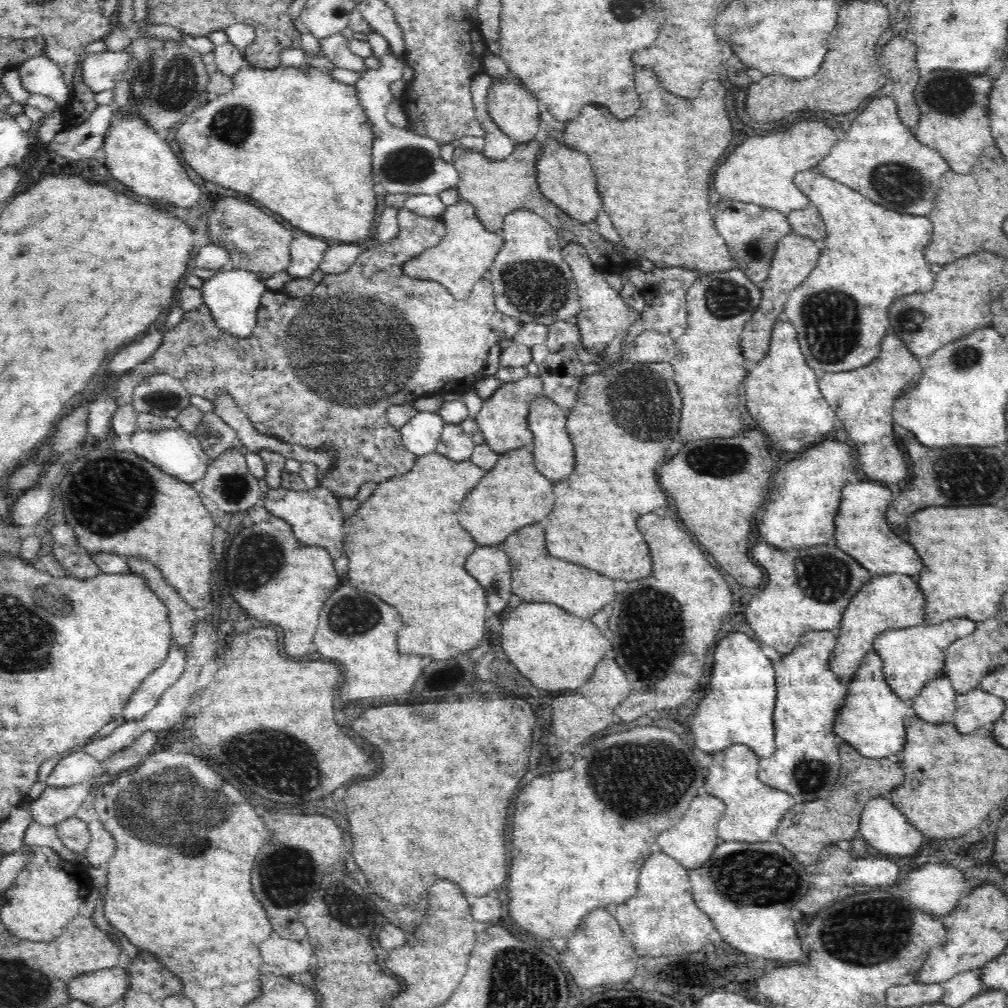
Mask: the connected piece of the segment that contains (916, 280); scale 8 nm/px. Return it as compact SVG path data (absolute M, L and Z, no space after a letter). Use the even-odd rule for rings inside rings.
M815 169L796 173L795 184L820 211L828 230L828 238L816 270L812 270L812 274L788 297L782 312L783 318L792 322L796 328L801 351L814 370L820 368L826 373L839 373L862 368L880 354L881 342L888 332L888 306L892 298L896 294L924 294L934 286L934 274L930 272L924 258L924 248L928 246L934 232L932 222L928 216L912 218L908 214L888 212L843 182L828 178ZM832 294L848 294L848 298L844 298L844 306L852 310L832 310L832 306L838 306L838 300Z

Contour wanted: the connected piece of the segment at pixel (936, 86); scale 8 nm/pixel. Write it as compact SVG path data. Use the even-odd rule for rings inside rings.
M952 70L923 72L915 88L915 103L924 116L916 128L916 138L938 150L949 167L958 174L968 174L986 146L994 146L988 118L988 98L992 80L986 76L962 74Z

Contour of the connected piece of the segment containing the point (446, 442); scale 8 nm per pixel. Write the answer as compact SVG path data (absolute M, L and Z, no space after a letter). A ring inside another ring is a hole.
M445 424L436 452L456 462L471 460L475 443L457 424Z

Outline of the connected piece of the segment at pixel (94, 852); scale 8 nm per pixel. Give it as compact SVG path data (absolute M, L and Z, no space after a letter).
M99 820L89 823L89 831L91 841L85 850L85 855L90 865L104 867L116 852L117 842L112 833L106 830Z

